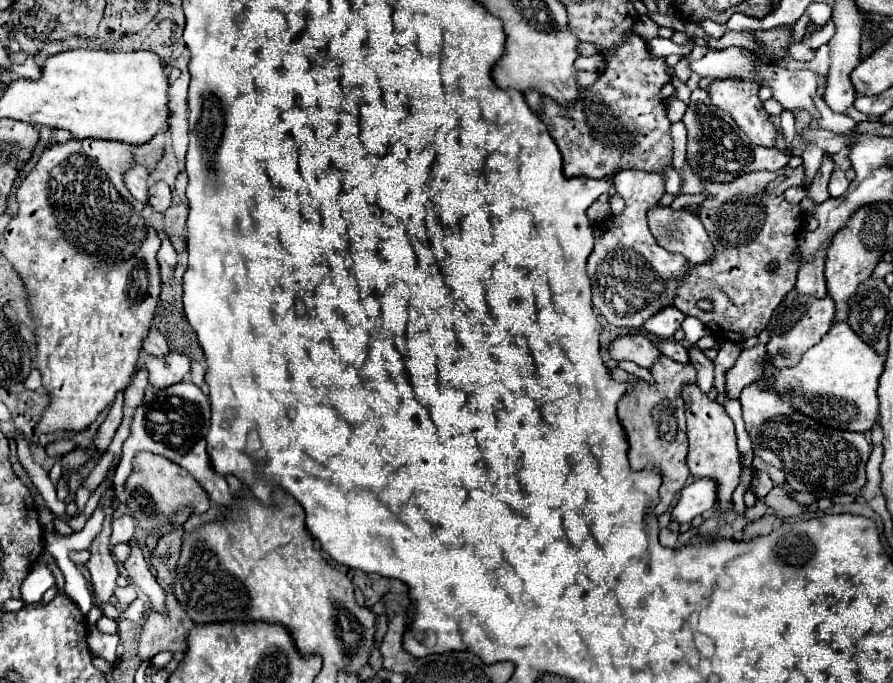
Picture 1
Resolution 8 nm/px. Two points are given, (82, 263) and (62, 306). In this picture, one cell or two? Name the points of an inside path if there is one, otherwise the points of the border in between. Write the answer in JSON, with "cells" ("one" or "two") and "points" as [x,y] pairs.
{"cells":"one","points":[[50,291]]}

